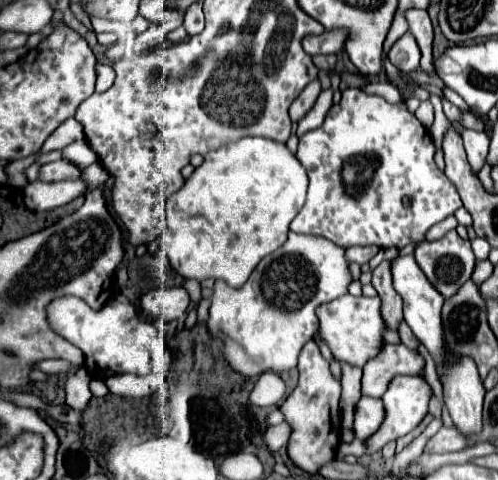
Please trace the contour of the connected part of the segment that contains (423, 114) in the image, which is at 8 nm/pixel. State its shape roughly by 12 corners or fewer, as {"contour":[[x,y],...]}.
{"contour":[[423,101],[415,111],[421,123],[433,122],[433,105]]}

